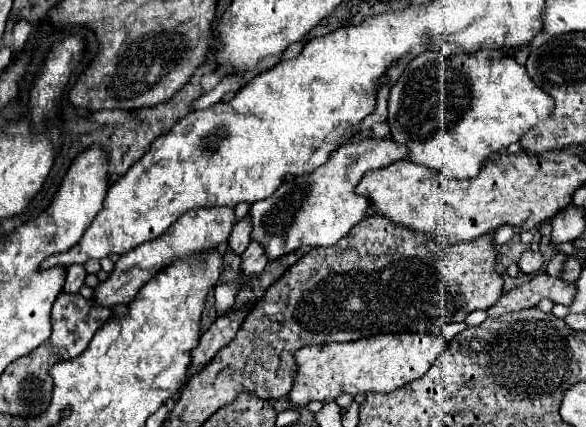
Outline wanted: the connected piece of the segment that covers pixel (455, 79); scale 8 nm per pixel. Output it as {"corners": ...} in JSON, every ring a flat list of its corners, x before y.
{"corners":[[426,50,406,66,404,74,388,94,390,134,396,142,408,146,408,160,434,168,448,178,474,178,492,154,520,142,522,134,546,120,552,110,554,98,548,92,542,92,542,88,526,76,526,68,522,64,518,64,512,56,502,56,502,52,496,50,480,50,470,56,452,58]]}

